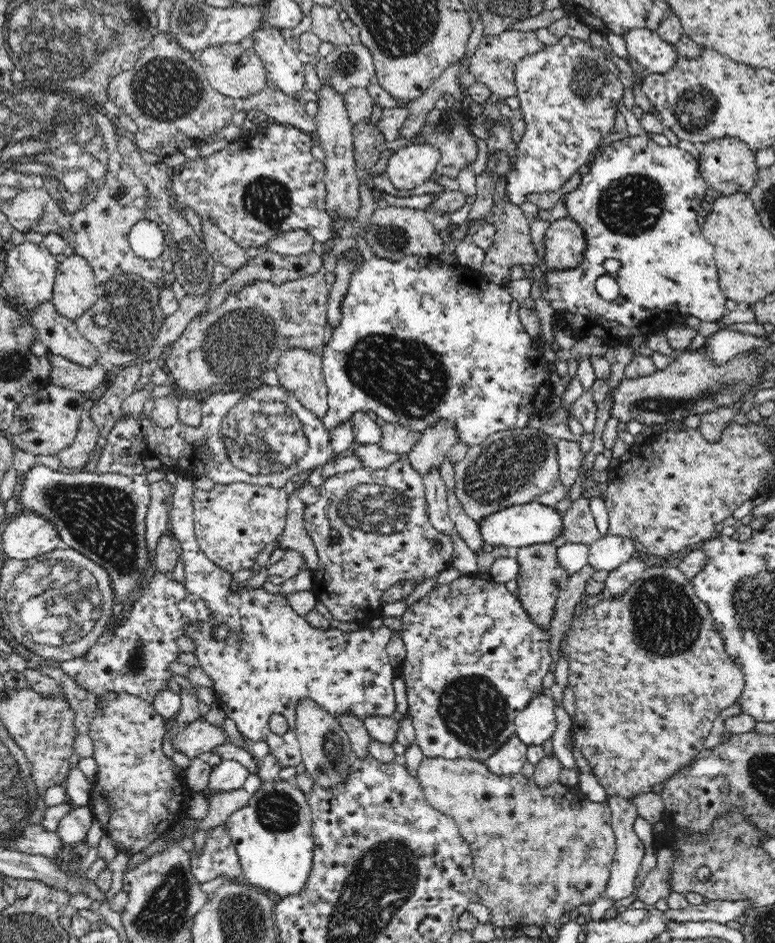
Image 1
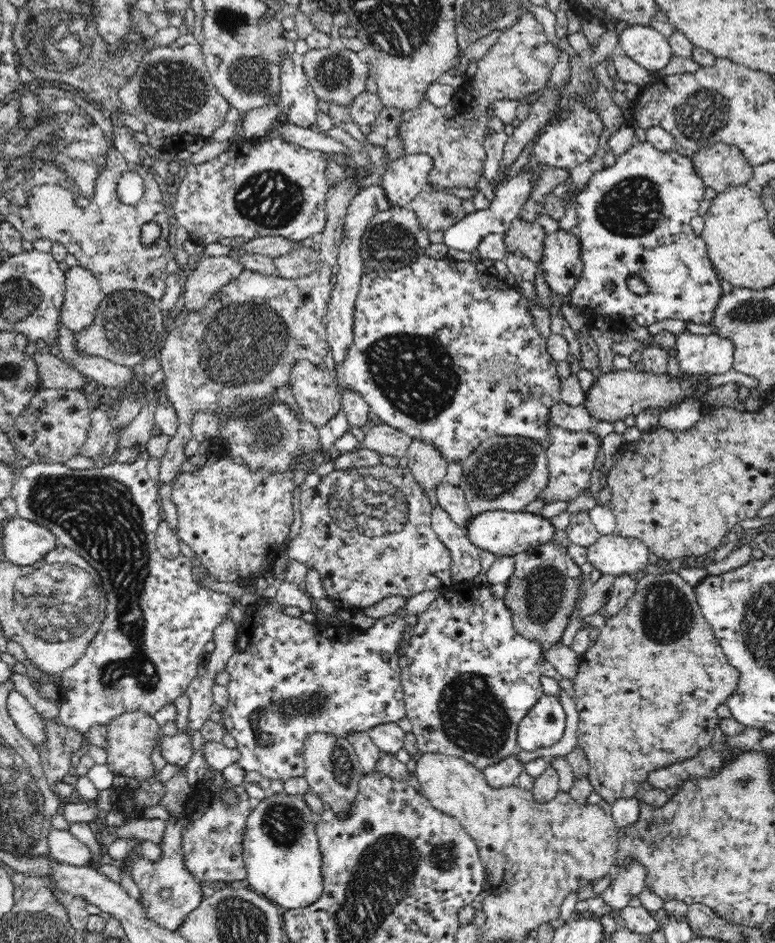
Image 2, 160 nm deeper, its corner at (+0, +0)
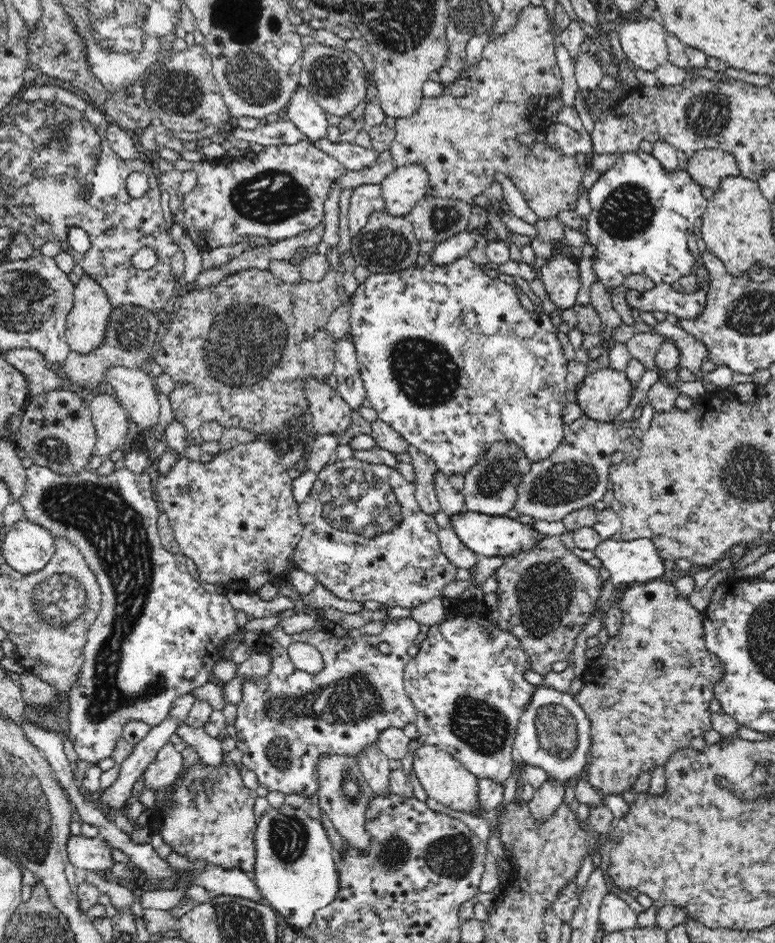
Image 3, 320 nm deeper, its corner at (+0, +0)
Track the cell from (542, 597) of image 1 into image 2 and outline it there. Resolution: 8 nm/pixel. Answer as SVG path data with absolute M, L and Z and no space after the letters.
M550 540L540 546L533 546L521 553L514 554L514 572L508 578L503 597L504 606L512 613L514 629L519 635L526 637L531 642L536 642L541 647L542 657L547 658L547 653L554 646L562 644L562 635L569 624L569 618L576 610L576 604L581 602L580 586L588 586L588 578L584 577L580 565L568 554L567 548L560 541Z

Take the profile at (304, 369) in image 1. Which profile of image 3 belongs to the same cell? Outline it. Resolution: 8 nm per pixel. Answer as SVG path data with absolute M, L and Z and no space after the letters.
M309 378L306 381L306 399L308 399L310 416L314 431L320 435L340 436L346 434L352 426L352 408L341 396L330 388L329 384L322 380Z

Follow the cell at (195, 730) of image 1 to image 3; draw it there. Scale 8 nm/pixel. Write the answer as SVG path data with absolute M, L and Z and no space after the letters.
M166 743L140 778L143 790L158 792L170 787L179 778L184 766L180 747Z

